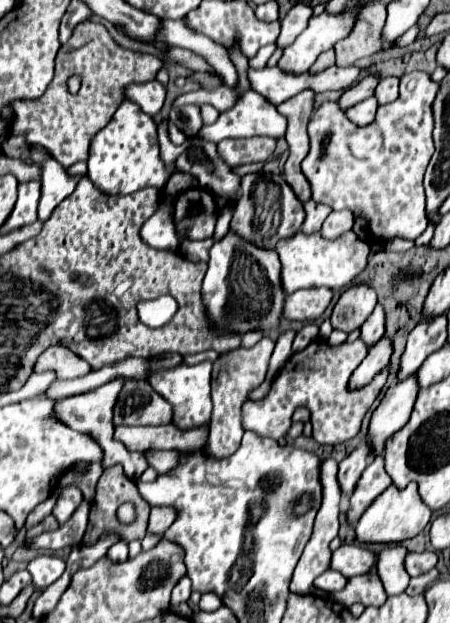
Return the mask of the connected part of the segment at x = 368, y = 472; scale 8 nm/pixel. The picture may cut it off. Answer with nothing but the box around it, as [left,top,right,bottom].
[347,455,391,525]

